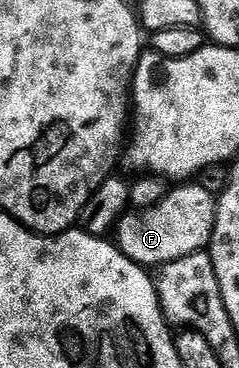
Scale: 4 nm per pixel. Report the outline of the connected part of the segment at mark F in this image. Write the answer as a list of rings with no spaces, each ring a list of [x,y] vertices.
[[[185,182],[166,191],[164,198],[146,212],[121,217],[115,229],[115,243],[121,253],[142,266],[170,264],[208,249],[213,239],[218,197],[201,188],[200,183]]]

